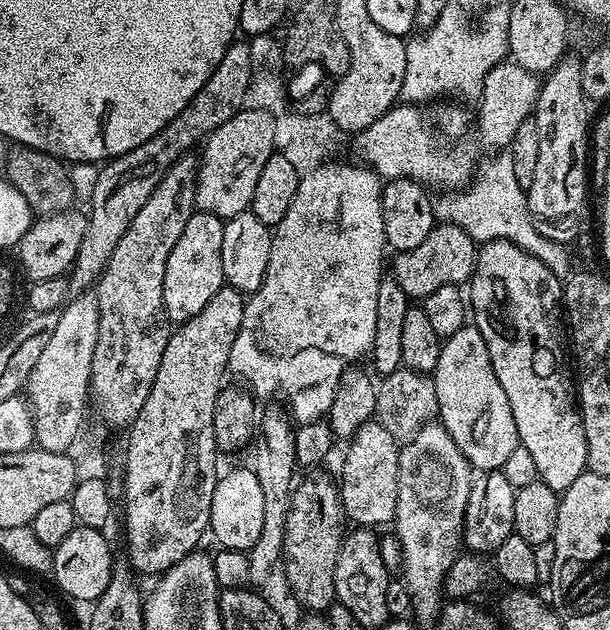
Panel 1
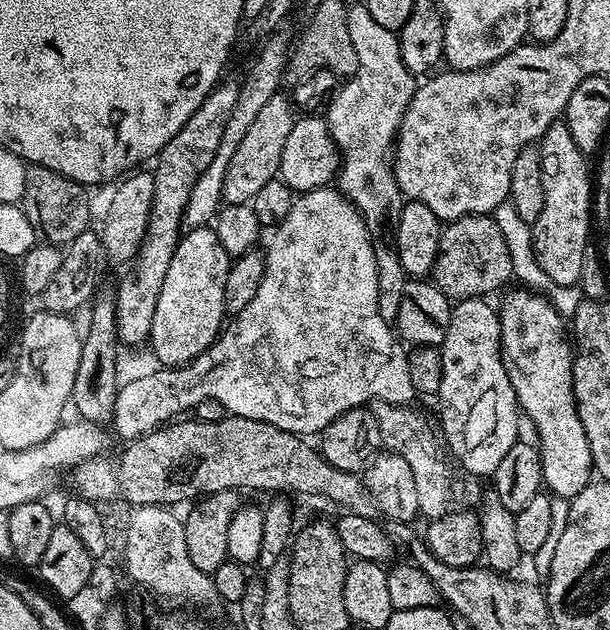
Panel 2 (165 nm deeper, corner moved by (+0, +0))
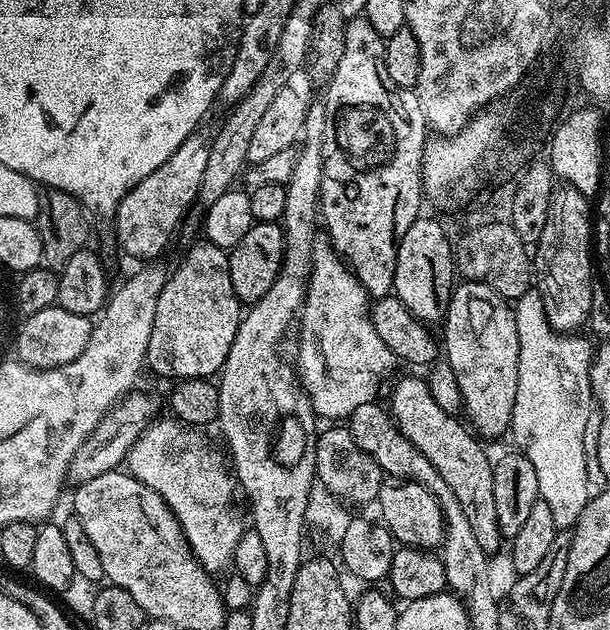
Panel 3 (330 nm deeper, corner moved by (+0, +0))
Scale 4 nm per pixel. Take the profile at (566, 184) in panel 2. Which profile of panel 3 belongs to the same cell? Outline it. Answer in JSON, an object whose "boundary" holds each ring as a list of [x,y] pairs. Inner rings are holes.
{"boundary":[[[566,183],[553,187],[548,230],[534,245],[534,280],[544,297],[546,318],[549,319],[553,331],[557,333],[572,334],[588,324],[591,286],[594,281],[593,219],[594,208],[589,197],[583,196]]]}

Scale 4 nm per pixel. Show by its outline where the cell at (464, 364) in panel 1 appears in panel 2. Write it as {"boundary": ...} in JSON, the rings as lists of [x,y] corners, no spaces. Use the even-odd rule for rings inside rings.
{"boundary":[[[484,298],[459,301],[452,309],[444,342],[439,345],[442,358],[442,382],[438,393],[439,431],[442,433],[443,443],[449,453],[452,451],[460,459],[460,464],[466,471],[484,478],[491,477],[498,462],[502,462],[504,455],[510,451],[510,446],[516,444],[521,435],[520,420],[522,424],[522,413],[516,402],[514,386],[510,386],[510,378],[506,374],[506,366],[500,353],[500,313],[495,307],[491,308],[488,302]]]}

